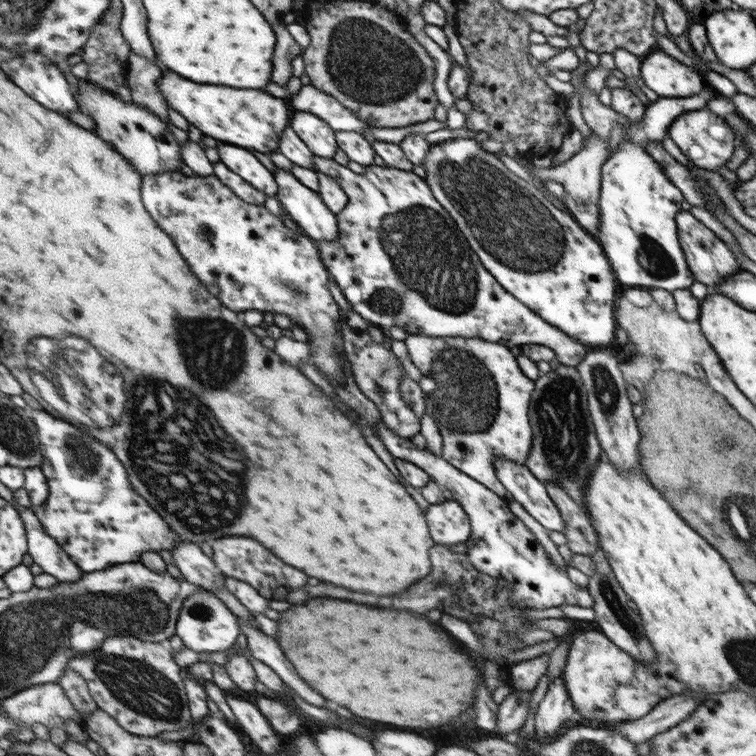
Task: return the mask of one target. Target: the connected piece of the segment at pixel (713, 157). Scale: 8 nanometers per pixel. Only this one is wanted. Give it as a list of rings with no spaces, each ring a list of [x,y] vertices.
[[[706,108],[678,116],[669,126],[667,134],[690,162],[706,170],[714,171],[725,166],[737,148],[738,136],[733,128],[723,117]]]

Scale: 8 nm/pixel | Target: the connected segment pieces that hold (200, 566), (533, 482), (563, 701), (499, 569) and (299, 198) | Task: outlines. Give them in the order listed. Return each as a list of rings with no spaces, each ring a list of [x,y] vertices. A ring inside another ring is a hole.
[[[178,541],[171,554],[184,578],[192,583],[214,592],[227,588],[228,576],[220,570],[214,558],[202,550],[199,543]]]
[[[506,458],[494,460],[498,479],[512,494],[514,501],[548,532],[564,533],[565,521],[562,514],[549,498],[545,484],[538,480],[524,463],[512,462]]]
[[[554,678],[549,683],[534,716],[535,736],[540,740],[546,740],[562,734],[564,730],[562,724],[566,724],[572,718],[572,714],[574,714],[574,706],[568,698],[564,682],[560,678]]]
[[[383,421],[378,422],[376,428],[378,436],[395,459],[407,460],[418,465],[418,468],[425,469],[441,487],[446,487],[452,492],[453,500],[467,512],[472,523],[472,536],[466,545],[471,548],[469,551],[471,564],[478,572],[510,581],[512,599],[518,601],[524,608],[544,609],[564,604],[593,608],[594,597],[588,592],[587,587],[574,584],[568,577],[566,569],[560,570],[554,564],[544,547],[536,540],[536,536],[512,514],[508,500],[500,498],[480,482],[454,468],[454,465],[436,453],[418,448],[411,438],[390,431]]]
[[[278,166],[276,178],[280,191],[276,197],[282,208],[290,214],[299,230],[314,240],[332,241],[338,237],[338,218],[325,204],[319,193],[304,186],[284,168]]]

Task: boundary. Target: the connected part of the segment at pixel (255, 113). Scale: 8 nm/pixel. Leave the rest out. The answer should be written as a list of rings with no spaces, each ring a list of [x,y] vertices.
[[[172,70],[164,74],[161,86],[170,106],[190,118],[190,122],[198,124],[206,134],[212,134],[224,144],[231,143],[267,154],[276,153],[281,148],[282,134],[290,126],[292,110],[288,108],[286,100],[276,98],[264,90],[240,90],[196,84]]]

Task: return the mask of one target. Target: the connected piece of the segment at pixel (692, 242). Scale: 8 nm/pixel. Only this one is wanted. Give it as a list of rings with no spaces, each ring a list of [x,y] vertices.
[[[678,211],[676,220],[677,235],[680,237],[681,248],[685,252],[689,270],[698,282],[702,282],[709,289],[714,290],[713,287],[720,284],[724,278],[743,270],[736,256],[730,251],[730,247],[715,232],[702,224],[690,211]]]

